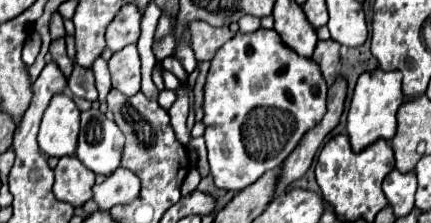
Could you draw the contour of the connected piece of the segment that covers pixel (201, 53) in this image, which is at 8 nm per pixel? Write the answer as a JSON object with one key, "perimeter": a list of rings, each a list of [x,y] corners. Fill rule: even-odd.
{"perimeter":[[[193,21],[189,24],[191,30],[191,46],[195,50],[197,60],[211,60],[215,50],[227,42],[227,38],[233,36],[233,32],[227,26],[215,28],[204,21]]]}

